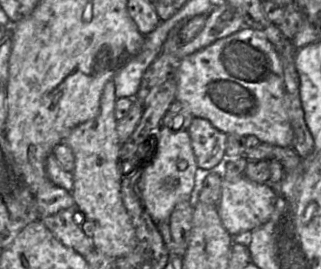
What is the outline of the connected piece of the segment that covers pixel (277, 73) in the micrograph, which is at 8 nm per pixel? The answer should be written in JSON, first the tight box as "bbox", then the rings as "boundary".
{"bbox":[174,27,294,147],"boundary":[[[243,27],[184,57],[179,61],[174,77],[177,84],[175,98],[182,102],[194,117],[207,119],[228,136],[254,135],[261,143],[292,147],[294,131],[286,110],[282,63],[272,43],[259,31]]]}

